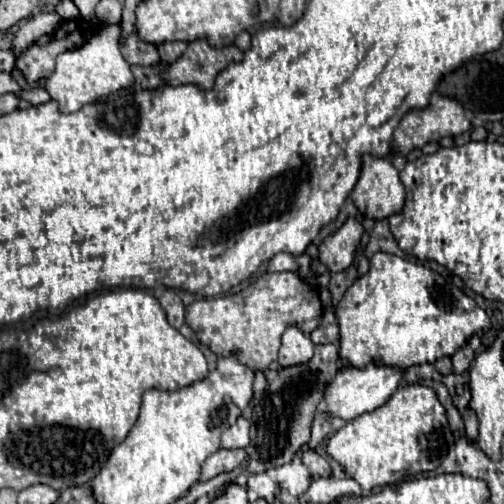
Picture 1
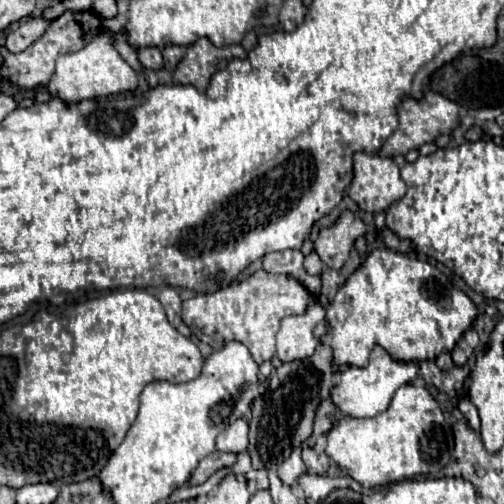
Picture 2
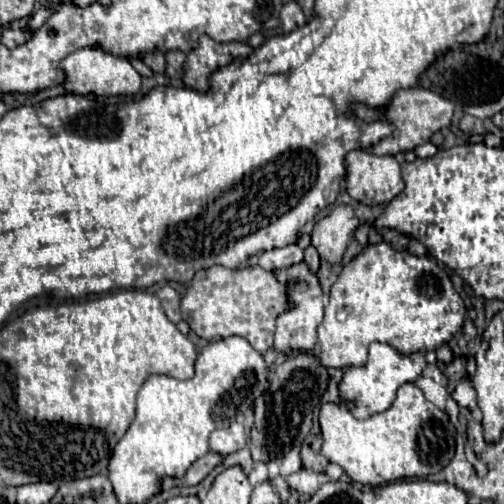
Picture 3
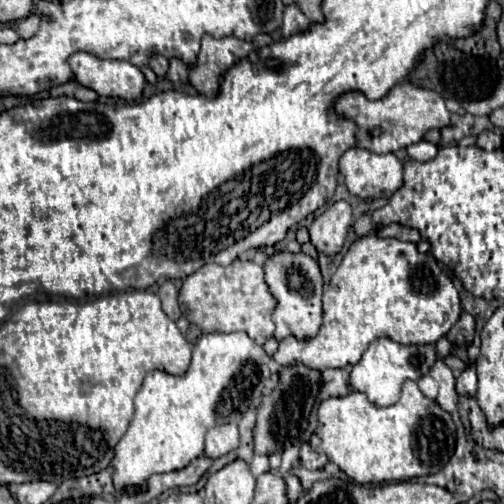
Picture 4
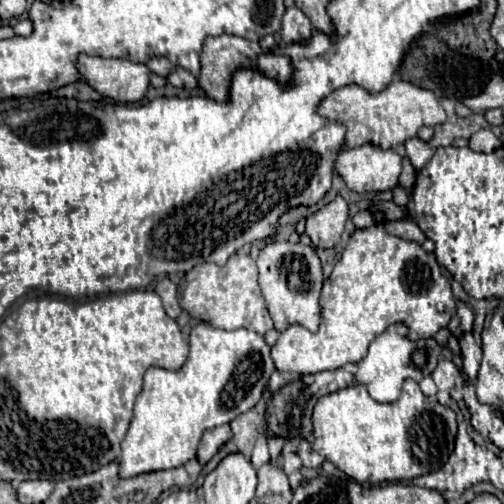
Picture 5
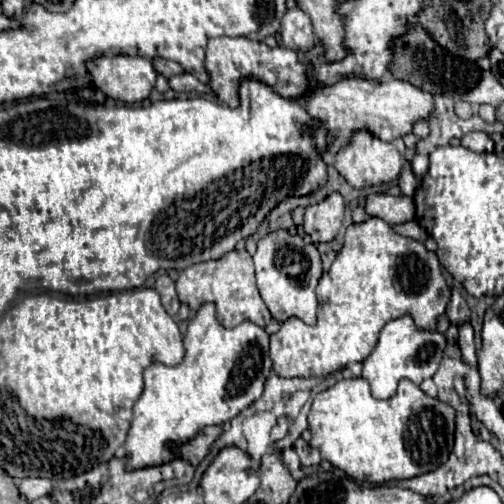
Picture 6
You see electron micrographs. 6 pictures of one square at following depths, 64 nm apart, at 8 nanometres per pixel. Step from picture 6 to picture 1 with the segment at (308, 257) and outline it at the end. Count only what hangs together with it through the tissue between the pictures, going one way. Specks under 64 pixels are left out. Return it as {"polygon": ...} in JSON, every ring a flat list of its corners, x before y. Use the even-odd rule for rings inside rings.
{"polygon":[[290,324,282,334,282,346,278,352,280,366,294,366,304,364,312,358,314,342,310,340,310,334,302,332,296,324]]}

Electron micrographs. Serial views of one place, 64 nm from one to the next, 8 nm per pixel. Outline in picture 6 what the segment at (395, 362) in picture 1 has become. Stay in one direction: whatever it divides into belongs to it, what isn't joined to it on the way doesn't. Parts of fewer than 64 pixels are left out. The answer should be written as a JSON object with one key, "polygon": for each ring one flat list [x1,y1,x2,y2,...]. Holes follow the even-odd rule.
{"polygon":[[368,218,360,224,350,224,344,234,344,246,332,262,330,270,322,274,316,286,318,296,318,320,314,326,298,318,280,322,280,330,270,336,270,360,272,370,284,378,312,378,326,376,350,362,362,362,376,346,376,336,388,320,410,314,418,328,434,330,438,316,446,312,450,300,450,288,442,276,442,266,434,252,426,250,422,242,394,232,390,224,380,218]]}

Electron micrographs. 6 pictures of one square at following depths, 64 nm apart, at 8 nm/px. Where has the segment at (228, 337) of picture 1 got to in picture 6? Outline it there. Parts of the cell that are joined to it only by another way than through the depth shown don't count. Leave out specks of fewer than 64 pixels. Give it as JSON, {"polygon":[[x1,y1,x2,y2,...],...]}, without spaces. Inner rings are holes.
{"polygon":[[232,250,220,256,220,260,206,260,184,268,176,280,176,292,178,298,192,310,196,310,204,302,214,302,218,310,218,320,226,328,232,328,244,320,250,320,264,328,272,320,264,300,258,294,252,256,246,250]]}

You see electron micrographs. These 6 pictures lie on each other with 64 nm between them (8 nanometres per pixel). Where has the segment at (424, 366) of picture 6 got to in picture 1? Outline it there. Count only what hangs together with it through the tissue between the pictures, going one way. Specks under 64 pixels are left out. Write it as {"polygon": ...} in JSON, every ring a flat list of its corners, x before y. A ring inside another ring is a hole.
{"polygon":[[370,362,364,370,360,368,342,368,336,376,334,382,328,384,326,392,324,392,324,400,326,400,326,410,334,416,334,418,342,418,342,420,352,420,360,414,366,412,374,412,376,408,384,406,386,400,392,396,392,392,400,386,404,378,404,372,396,366,386,366,386,364,376,364]]}

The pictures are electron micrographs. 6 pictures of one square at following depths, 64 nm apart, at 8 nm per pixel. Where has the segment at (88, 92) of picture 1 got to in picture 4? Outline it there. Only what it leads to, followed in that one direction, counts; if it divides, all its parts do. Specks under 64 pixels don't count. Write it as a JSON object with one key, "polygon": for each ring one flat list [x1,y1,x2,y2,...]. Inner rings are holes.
{"polygon":[[88,52,70,56,74,78,100,96,136,100,142,96,146,78,142,70,126,60,102,60]]}

